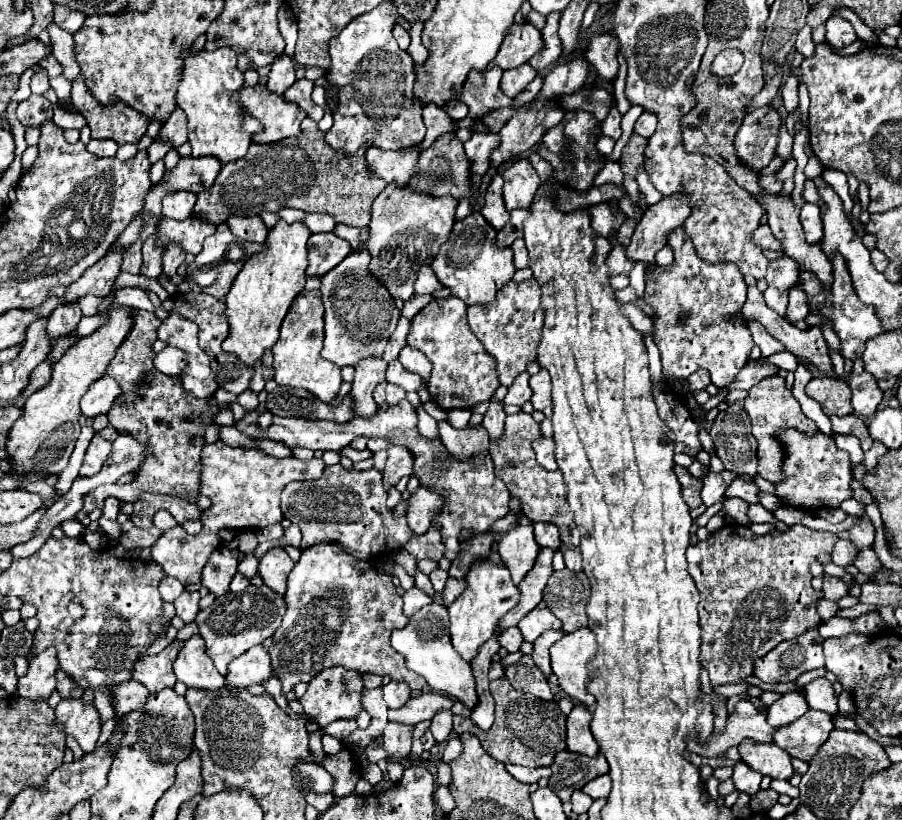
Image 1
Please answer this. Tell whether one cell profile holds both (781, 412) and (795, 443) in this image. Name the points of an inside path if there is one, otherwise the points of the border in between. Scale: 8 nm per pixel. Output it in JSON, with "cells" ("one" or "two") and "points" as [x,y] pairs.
{"cells":"two","points":[[783,468],[787,453],[785,446],[779,440],[779,432],[794,428],[808,437],[813,437],[817,436],[819,430]]}

